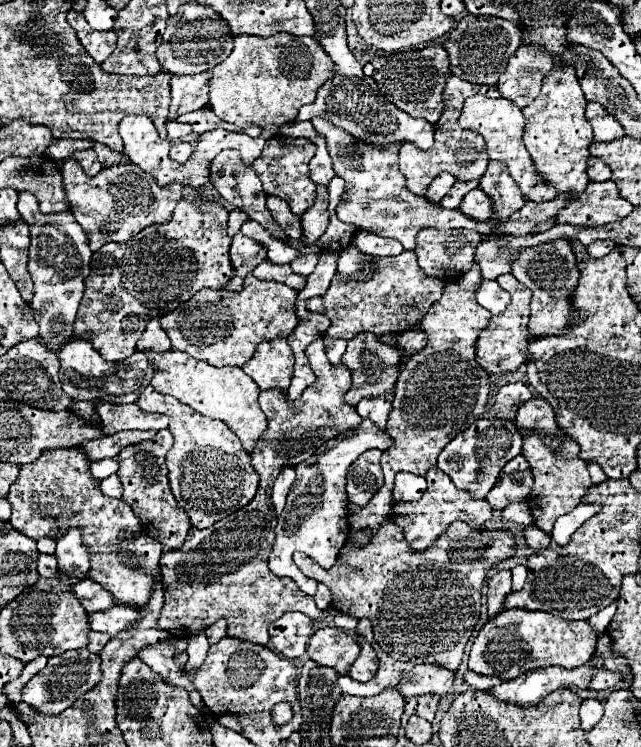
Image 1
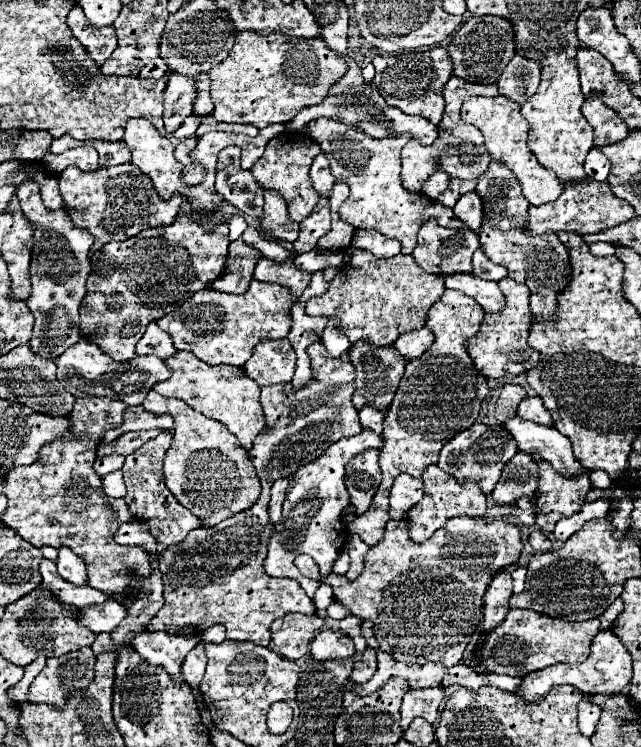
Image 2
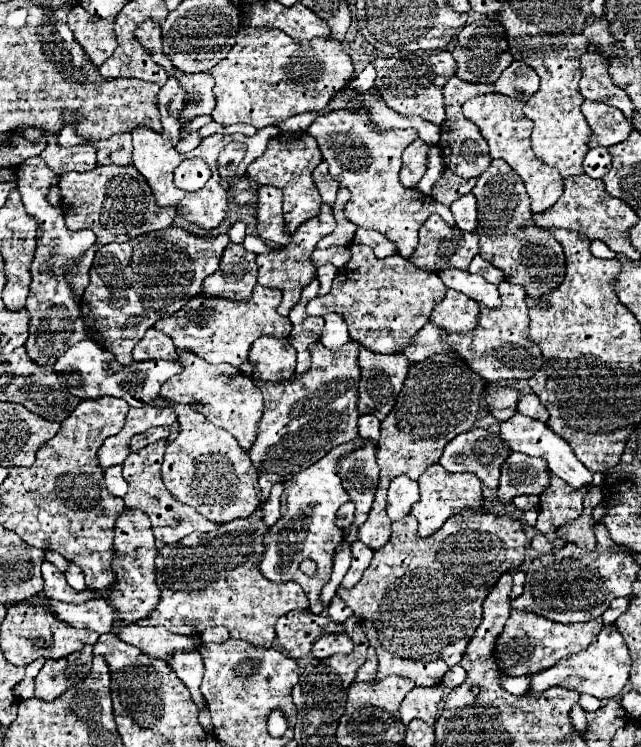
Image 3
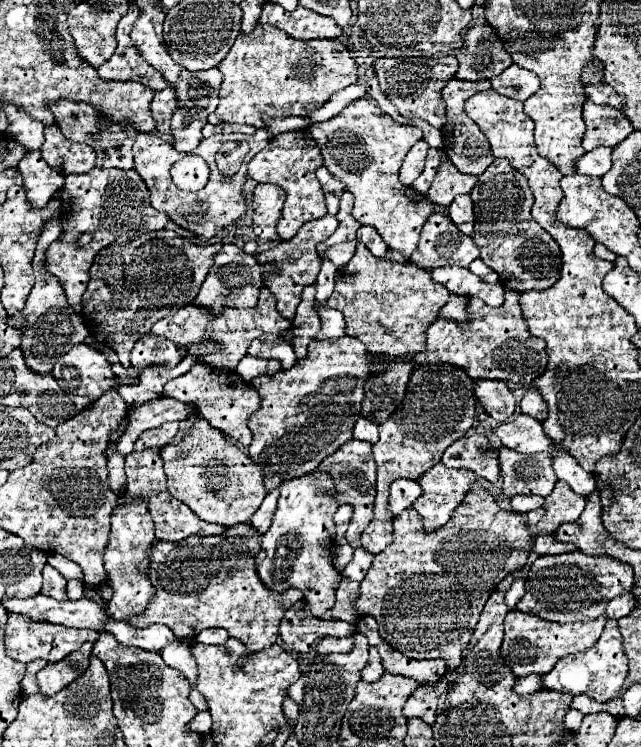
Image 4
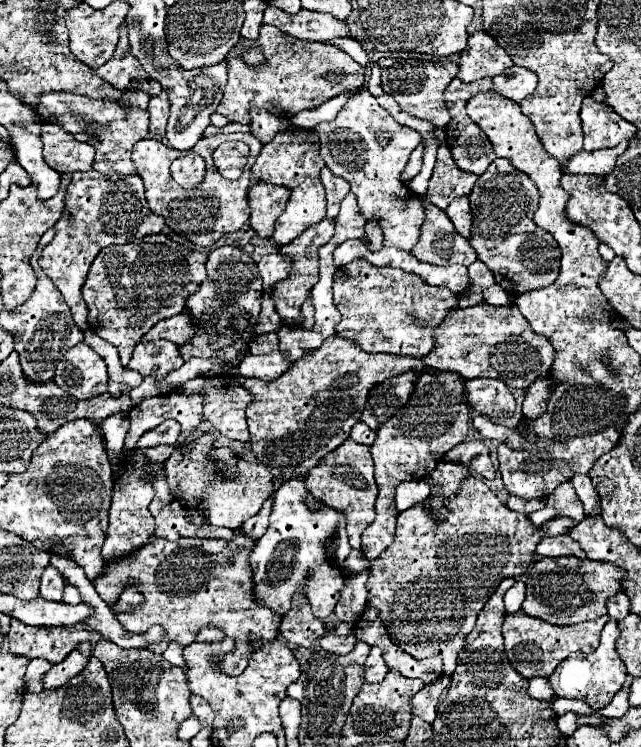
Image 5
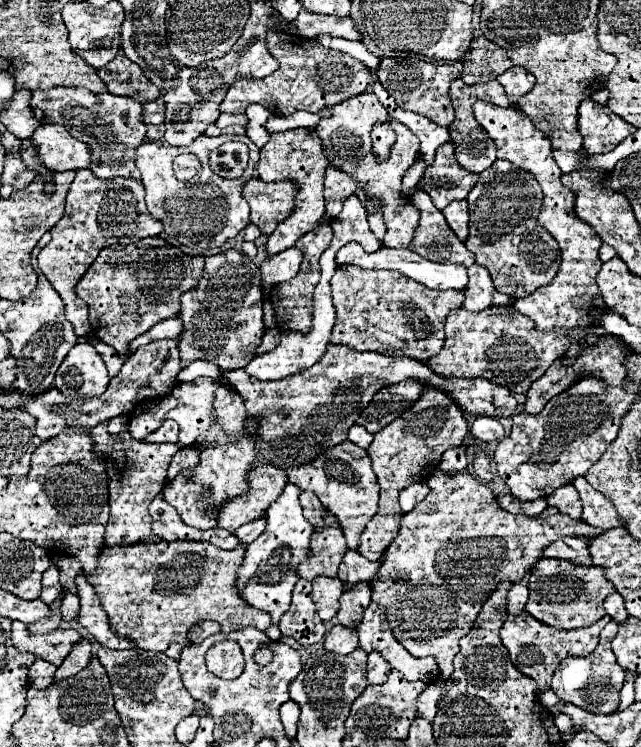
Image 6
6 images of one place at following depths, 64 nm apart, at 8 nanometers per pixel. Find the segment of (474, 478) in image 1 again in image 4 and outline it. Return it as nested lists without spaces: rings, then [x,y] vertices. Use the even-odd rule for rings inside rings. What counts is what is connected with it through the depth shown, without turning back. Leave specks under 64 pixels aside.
[[[472,434],[456,440],[442,456],[442,462],[452,468],[466,468],[474,474],[496,482],[500,478],[498,458],[490,440],[484,434]]]

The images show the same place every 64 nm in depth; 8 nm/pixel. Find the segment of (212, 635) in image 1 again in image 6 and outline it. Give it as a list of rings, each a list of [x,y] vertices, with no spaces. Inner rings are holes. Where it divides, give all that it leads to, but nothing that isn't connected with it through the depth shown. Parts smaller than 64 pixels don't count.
[[[204,620],[204,622],[196,624],[196,628],[192,628],[192,632],[190,632],[190,642],[200,644],[202,640],[206,640],[208,636],[218,634],[218,632],[220,632],[220,624],[216,624],[216,622],[212,622],[212,620]]]

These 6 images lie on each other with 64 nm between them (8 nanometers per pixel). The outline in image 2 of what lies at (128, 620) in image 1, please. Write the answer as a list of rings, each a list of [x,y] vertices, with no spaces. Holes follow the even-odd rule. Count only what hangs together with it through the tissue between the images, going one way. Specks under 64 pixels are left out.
[[[108,598],[104,604],[94,604],[92,608],[78,608],[76,616],[80,624],[84,624],[88,630],[102,634],[102,632],[112,632],[116,624],[126,618],[126,610],[118,600]]]

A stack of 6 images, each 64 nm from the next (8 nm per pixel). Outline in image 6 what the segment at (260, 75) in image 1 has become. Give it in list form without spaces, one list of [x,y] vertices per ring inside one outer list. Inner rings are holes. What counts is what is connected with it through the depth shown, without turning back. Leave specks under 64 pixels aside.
[[[282,30],[268,32],[268,50],[280,62],[280,68],[270,78],[262,78],[262,80],[236,78],[224,102],[220,104],[220,112],[242,114],[248,104],[256,102],[274,116],[294,114],[296,110],[306,110],[316,114],[322,108],[336,106],[352,96],[364,94],[374,80],[372,72],[360,60],[336,50],[328,50],[316,40],[302,38],[290,32],[282,32]]]

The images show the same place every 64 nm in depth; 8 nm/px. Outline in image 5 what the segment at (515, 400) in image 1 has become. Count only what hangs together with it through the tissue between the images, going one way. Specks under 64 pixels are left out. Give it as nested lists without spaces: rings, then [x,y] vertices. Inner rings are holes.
[[[474,378],[464,382],[468,404],[478,414],[490,418],[510,418],[514,414],[514,396],[502,380]]]

